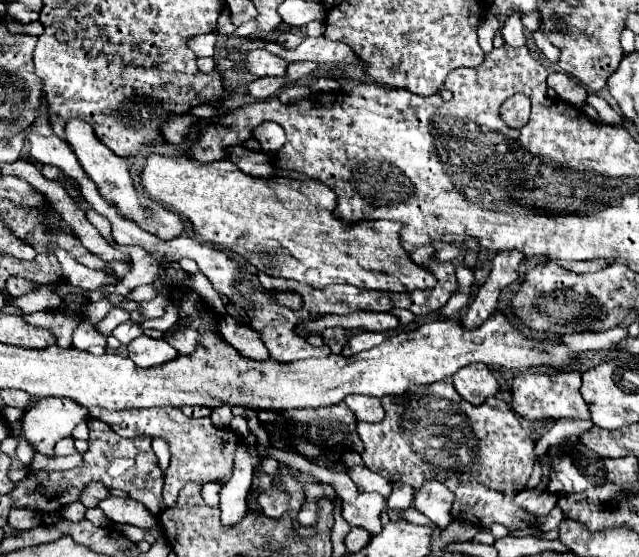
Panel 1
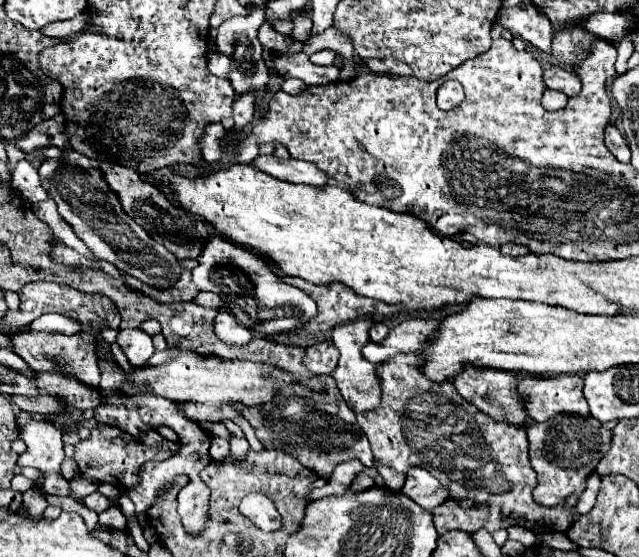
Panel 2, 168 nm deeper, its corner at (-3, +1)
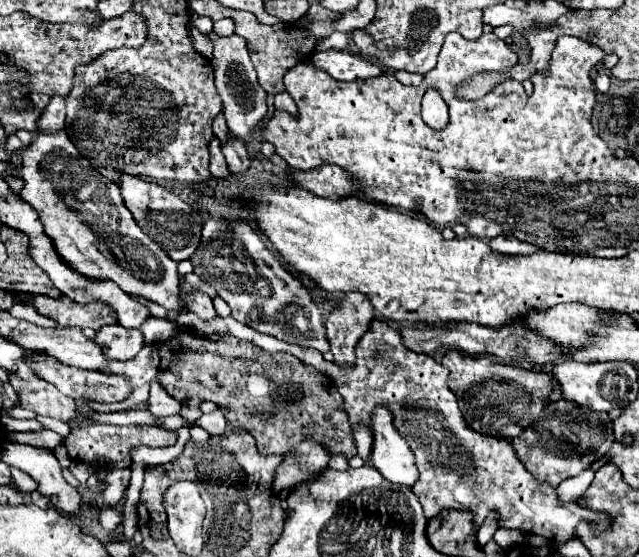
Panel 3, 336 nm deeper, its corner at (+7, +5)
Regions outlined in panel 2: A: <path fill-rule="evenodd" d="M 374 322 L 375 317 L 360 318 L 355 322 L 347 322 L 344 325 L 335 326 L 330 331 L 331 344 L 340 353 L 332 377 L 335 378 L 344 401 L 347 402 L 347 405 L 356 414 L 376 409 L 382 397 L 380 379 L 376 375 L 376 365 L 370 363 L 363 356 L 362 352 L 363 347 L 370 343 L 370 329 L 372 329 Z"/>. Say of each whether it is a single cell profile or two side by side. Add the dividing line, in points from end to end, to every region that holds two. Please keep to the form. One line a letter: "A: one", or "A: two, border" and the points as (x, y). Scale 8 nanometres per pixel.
A: one

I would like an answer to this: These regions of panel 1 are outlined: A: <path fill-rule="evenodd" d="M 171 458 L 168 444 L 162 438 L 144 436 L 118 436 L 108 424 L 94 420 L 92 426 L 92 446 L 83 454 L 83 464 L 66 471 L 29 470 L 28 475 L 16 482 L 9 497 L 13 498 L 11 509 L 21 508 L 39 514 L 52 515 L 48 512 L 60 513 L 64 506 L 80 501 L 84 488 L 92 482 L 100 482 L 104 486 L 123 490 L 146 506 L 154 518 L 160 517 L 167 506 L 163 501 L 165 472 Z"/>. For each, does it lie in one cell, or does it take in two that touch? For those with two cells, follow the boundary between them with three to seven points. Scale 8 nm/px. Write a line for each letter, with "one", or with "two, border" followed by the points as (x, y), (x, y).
A: two, border (153, 438), (150, 443), (151, 448), (155, 455), (157, 466), (163, 474)

